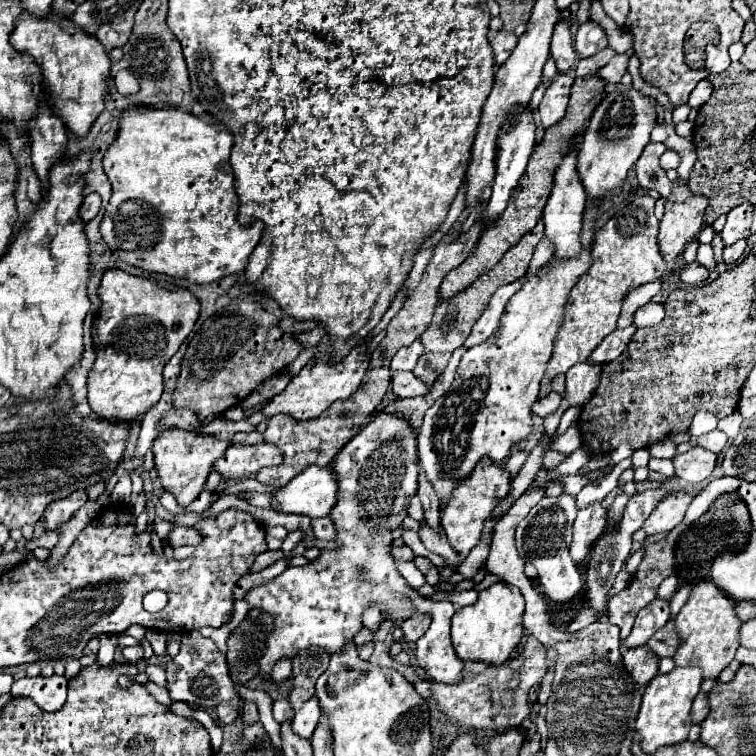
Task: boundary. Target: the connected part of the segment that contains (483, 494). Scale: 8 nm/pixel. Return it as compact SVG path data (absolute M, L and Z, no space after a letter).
M481 458L481 462L477 462L473 472L469 476L461 478L455 484L451 496L441 502L441 526L443 526L451 546L457 550L457 554L461 558L467 558L469 550L479 542L485 520L489 518L493 508L507 496L509 482L511 482L509 472L503 464L497 464L489 458Z

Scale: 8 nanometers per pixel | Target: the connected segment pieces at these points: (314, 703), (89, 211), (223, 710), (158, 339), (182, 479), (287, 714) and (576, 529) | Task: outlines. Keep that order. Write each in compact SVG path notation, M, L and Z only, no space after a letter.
M313 696L311 700L307 700L301 710L297 710L293 722L291 722L291 728L295 734L299 734L301 738L311 738L317 722L321 718L321 706L319 706L319 700L317 696Z
M91 192L91 194L85 196L79 212L81 212L83 222L89 222L89 220L93 220L97 216L99 210L101 210L101 196L97 192Z
M219 704L217 706L217 718L221 724L233 724L239 720L239 708L231 706L231 704Z
M107 270L97 288L101 312L97 320L97 358L87 376L87 402L91 410L107 420L137 420L163 394L163 366L179 350L199 318L199 300L185 288L163 288L155 280L131 276L123 270Z
M169 428L161 432L159 438L153 442L155 468L159 472L159 480L163 482L165 490L177 498L181 506L189 506L197 498L197 494L203 490L205 480L213 468L213 462L221 458L229 446L231 446L231 440L203 436L199 430Z
M275 700L275 702L273 702L273 716L275 716L275 720L277 720L279 724L291 720L291 718L293 718L293 708L291 708L291 704L289 704L287 700Z
M601 502L589 504L587 508L577 512L573 524L573 542L571 542L571 558L573 562L581 562L589 556L593 542L603 534L607 524L607 508Z

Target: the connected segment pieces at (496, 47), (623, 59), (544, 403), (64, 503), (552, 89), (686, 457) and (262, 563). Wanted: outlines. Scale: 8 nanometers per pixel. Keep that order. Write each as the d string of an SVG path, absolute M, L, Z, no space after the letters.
M501 30L501 32L495 34L491 46L493 46L495 62L501 66L501 64L511 56L513 48L517 46L517 36L515 36L513 32L505 32L505 30Z
M615 54L613 62L609 62L609 66L599 70L599 76L605 78L605 82L609 84L619 84L623 74L627 72L627 62L629 62L629 54Z
M551 392L549 396L545 396L533 404L533 414L545 418L545 414L551 414L559 408L559 402L561 402L561 396L557 392Z
M77 490L77 492L69 494L67 498L51 502L49 510L45 510L41 520L45 522L47 530L55 530L59 524L67 522L75 514L75 510L79 510L85 502L87 502L87 492L85 490Z
M563 72L557 74L553 78L553 84L545 90L545 96L539 104L539 116L541 116L541 124L545 128L553 126L557 120L561 120L565 116L567 110L567 102L569 102L569 90L573 84L573 76Z
M693 446L689 452L677 454L673 458L673 466L675 466L675 476L689 482L689 484L699 484L703 480L707 480L713 472L717 464L717 454Z
M267 550L265 554L261 554L261 556L255 560L251 572L261 572L261 570L265 570L267 566L271 566L273 562L281 560L281 558L283 558L283 550Z

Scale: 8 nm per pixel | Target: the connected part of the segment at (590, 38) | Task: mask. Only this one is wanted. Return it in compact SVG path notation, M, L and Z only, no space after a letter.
M585 22L575 34L575 50L581 58L589 58L607 46L605 30L595 22Z

